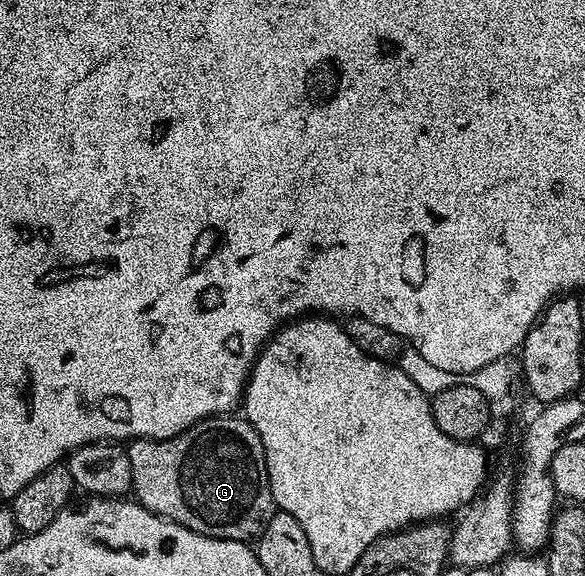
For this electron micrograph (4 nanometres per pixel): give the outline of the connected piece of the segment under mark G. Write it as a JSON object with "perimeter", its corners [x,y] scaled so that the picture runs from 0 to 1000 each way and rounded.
{"perimeter":[[[366,724],[362,727],[347,727],[335,734],[333,740],[320,743],[309,755],[299,757],[297,762],[231,762],[219,771],[217,781],[221,799],[224,800],[224,835],[227,837],[226,858],[232,872],[241,873],[258,891],[275,894],[280,901],[299,905],[320,918],[326,918],[342,929],[359,929],[364,936],[393,936],[395,939],[438,938],[448,925],[455,911],[463,905],[470,891],[470,875],[463,842],[460,840],[460,823],[453,806],[453,781],[443,766],[443,752],[429,740],[426,729],[417,724]]]}

